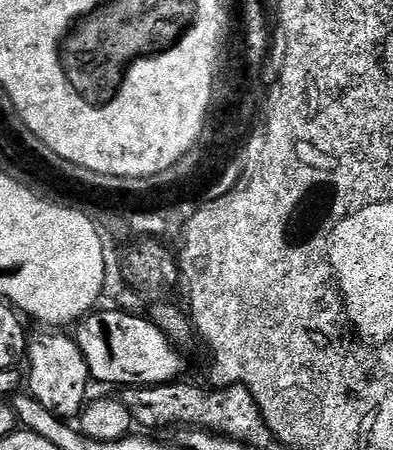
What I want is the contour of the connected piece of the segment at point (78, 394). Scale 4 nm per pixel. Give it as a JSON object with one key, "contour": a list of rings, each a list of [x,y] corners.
{"contour":[[[42,329],[41,332],[32,333],[28,343],[28,361],[31,362],[27,369],[27,390],[42,404],[46,411],[53,412],[64,420],[76,419],[82,412],[87,402],[87,388],[91,385],[91,377],[88,372],[88,364],[81,352],[78,343],[63,334],[63,332],[50,329]]]}

